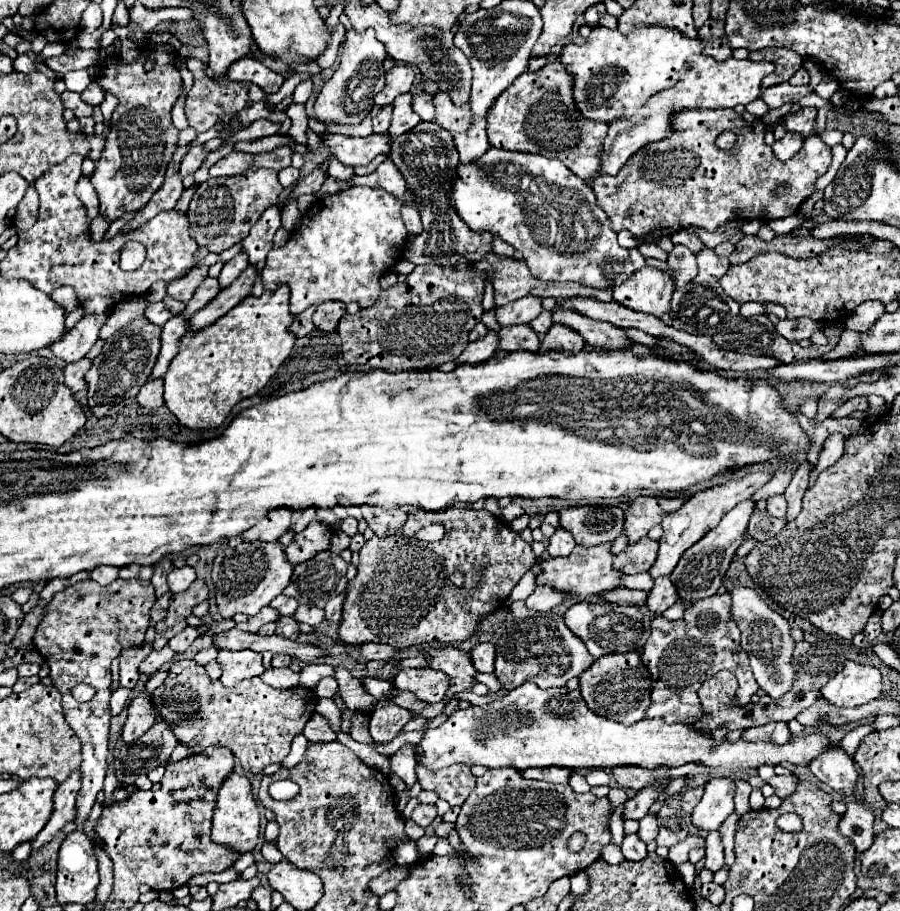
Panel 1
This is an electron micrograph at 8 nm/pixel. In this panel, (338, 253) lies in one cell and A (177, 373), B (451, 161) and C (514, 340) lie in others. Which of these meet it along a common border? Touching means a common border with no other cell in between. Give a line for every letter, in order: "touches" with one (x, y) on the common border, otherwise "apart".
A: touches (290, 295)
B: touches (403, 250)
C: apart

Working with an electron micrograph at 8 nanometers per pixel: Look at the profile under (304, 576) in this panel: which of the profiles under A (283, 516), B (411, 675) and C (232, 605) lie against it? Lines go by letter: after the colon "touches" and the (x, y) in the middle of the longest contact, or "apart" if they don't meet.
A: apart
B: apart
C: touches (290, 579)

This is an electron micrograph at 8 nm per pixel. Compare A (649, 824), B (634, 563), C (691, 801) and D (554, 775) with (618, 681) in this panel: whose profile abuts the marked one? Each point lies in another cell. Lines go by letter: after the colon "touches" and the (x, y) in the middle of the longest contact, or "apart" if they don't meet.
A: apart
B: apart
C: apart
D: apart

